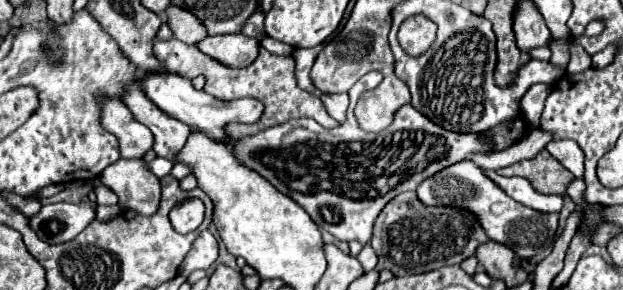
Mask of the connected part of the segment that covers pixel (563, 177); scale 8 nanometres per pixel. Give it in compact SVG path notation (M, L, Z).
M542 149L534 159L518 161L510 167L498 169L498 175L526 177L532 183L532 187L544 195L550 193L562 195L566 191L566 185L574 179L574 175L560 161L556 161L546 149Z

